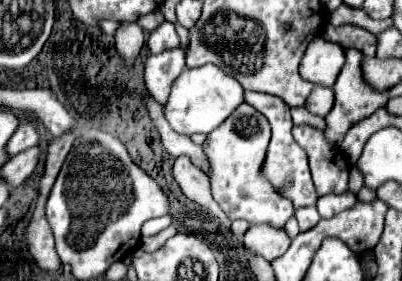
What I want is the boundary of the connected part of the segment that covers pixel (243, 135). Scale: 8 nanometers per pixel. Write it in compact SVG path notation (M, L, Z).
M241 104L221 128L207 134L203 150L211 164L211 188L213 198L219 202L223 212L231 220L247 220L249 224L269 224L273 228L283 228L293 216L293 206L289 200L281 198L277 190L261 178L261 164L265 160L267 144L271 138L271 128L267 118L249 104Z

